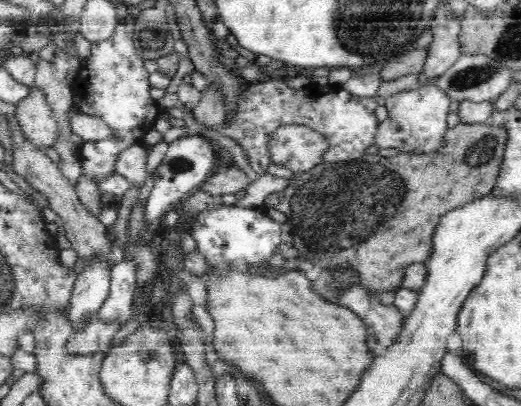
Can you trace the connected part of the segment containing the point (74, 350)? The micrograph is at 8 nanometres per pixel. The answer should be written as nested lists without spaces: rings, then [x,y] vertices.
[[[90,320],[88,324],[78,329],[74,334],[68,336],[66,340],[66,353],[70,357],[90,356],[96,352],[104,352],[112,336],[116,334],[116,325],[98,323],[96,320]]]

